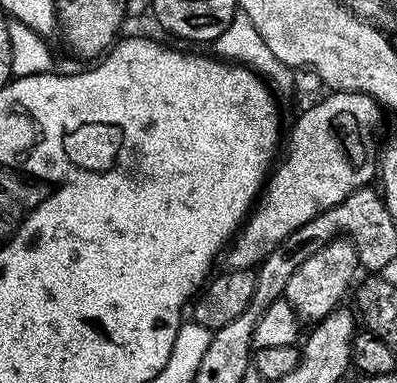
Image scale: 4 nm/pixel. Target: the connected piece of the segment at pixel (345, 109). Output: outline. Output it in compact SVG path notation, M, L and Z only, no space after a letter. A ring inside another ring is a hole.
M331 91L324 99L316 101L312 107L307 107L295 119L291 127L291 136L286 136L287 152L283 155L283 163L276 162L273 170L268 174L266 184L251 212L242 227L232 238L225 259L237 271L258 268L263 258L289 233L301 229L309 221L318 217L320 211L328 211L335 207L345 197L354 191L360 191L376 178L381 154L380 140L375 140L375 130L379 127L379 111L381 104L372 95L363 95L359 91Z

